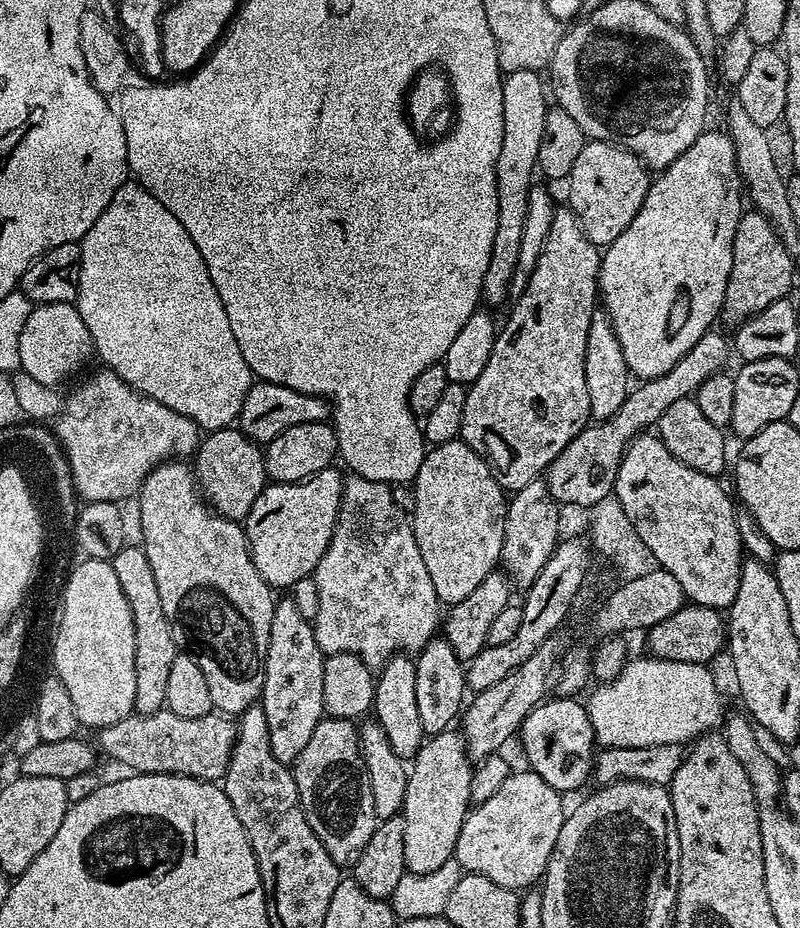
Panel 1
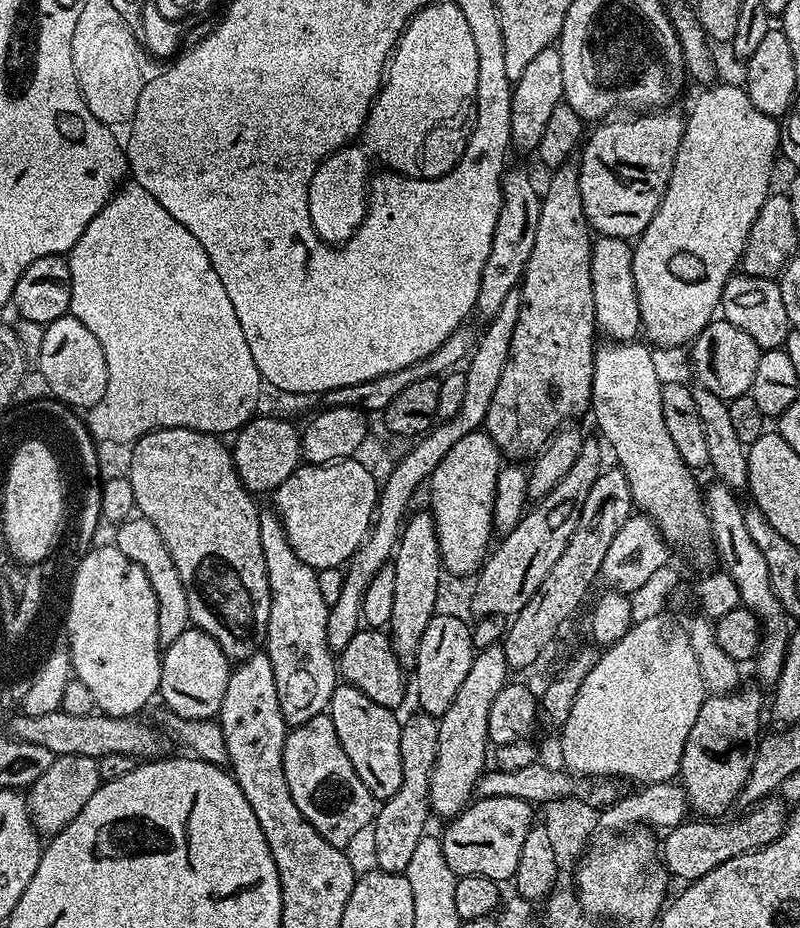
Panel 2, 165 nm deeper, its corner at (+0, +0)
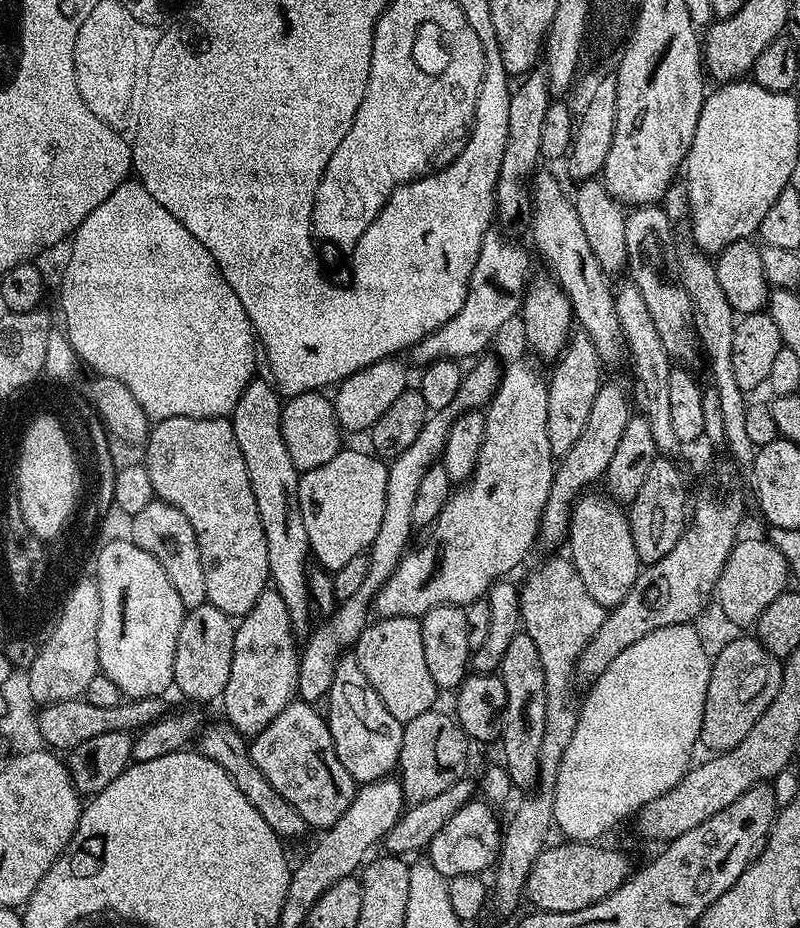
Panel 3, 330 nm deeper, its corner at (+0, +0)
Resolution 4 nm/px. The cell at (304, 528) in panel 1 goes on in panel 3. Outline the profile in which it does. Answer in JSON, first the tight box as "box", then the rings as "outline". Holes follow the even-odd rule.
{"box":[298,450,388,574],"outline":[[[342,450],[326,466],[300,473],[298,502],[302,506],[302,522],[306,522],[311,555],[320,562],[321,569],[333,574],[350,558],[371,549],[386,510],[387,477],[388,464],[368,450]]]}

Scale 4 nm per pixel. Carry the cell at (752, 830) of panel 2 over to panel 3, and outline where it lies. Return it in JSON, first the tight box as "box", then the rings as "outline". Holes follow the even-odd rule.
{"box":[524,842,634,912],"outline":[[[596,842],[563,843],[553,843],[545,848],[544,853],[534,862],[534,870],[530,870],[530,878],[524,887],[524,894],[527,903],[533,904],[531,906],[533,909],[542,912],[573,912],[582,910],[585,906],[594,906],[594,902],[602,902],[602,898],[614,894],[614,890],[618,890],[618,886],[626,883],[634,871],[634,864],[612,848],[599,848],[601,845]]]}

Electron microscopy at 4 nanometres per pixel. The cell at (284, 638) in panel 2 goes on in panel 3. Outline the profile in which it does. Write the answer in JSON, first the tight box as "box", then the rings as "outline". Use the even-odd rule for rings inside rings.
{"box":[230,379,312,634],"outline":[[[252,379],[246,390],[242,390],[230,419],[234,438],[238,438],[238,446],[246,462],[250,490],[254,490],[254,498],[258,502],[258,518],[262,518],[262,530],[266,534],[268,575],[276,592],[282,594],[286,610],[290,610],[293,629],[304,634],[310,628],[308,608],[312,604],[312,595],[308,593],[308,535],[306,522],[302,522],[302,506],[298,502],[300,473],[286,450],[286,442],[282,442],[281,393],[267,379],[260,379]]]}

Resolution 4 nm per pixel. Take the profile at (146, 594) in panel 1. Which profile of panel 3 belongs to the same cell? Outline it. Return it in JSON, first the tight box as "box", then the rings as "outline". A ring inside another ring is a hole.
{"box":[130,499,208,609],"outline":[[[153,499],[150,506],[138,510],[138,514],[130,517],[132,543],[154,554],[158,562],[162,562],[162,570],[166,570],[166,578],[174,582],[174,590],[178,590],[178,598],[182,598],[185,609],[202,606],[208,599],[206,594],[206,577],[202,570],[202,558],[198,554],[198,542],[194,534],[194,526],[186,519],[186,514],[178,510],[178,506],[170,506],[164,500]]]}

